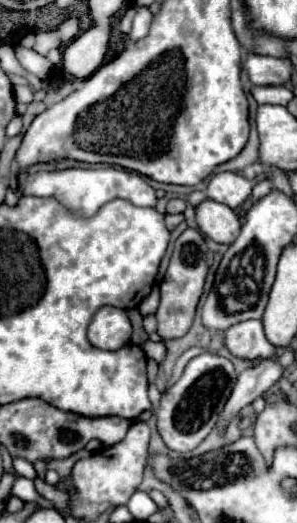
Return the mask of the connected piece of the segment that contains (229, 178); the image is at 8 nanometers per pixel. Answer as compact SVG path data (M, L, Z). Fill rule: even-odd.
M220 172L216 174L208 184L208 198L222 202L230 208L238 208L252 192L252 186L267 178L266 174L252 180L246 180L244 176L236 172Z

